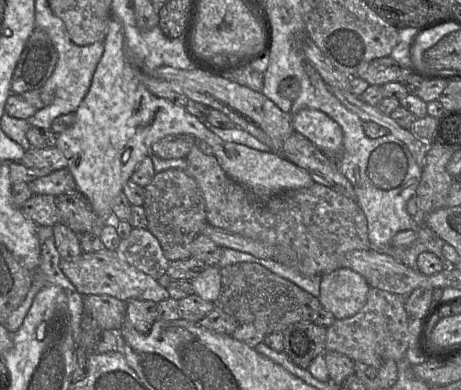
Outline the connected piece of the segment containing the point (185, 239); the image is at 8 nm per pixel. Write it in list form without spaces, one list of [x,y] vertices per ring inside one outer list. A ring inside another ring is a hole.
[[[176,168],[156,173],[150,184],[144,187],[148,230],[157,238],[164,256],[169,262],[191,257],[191,243],[208,223],[202,192],[186,171]]]

